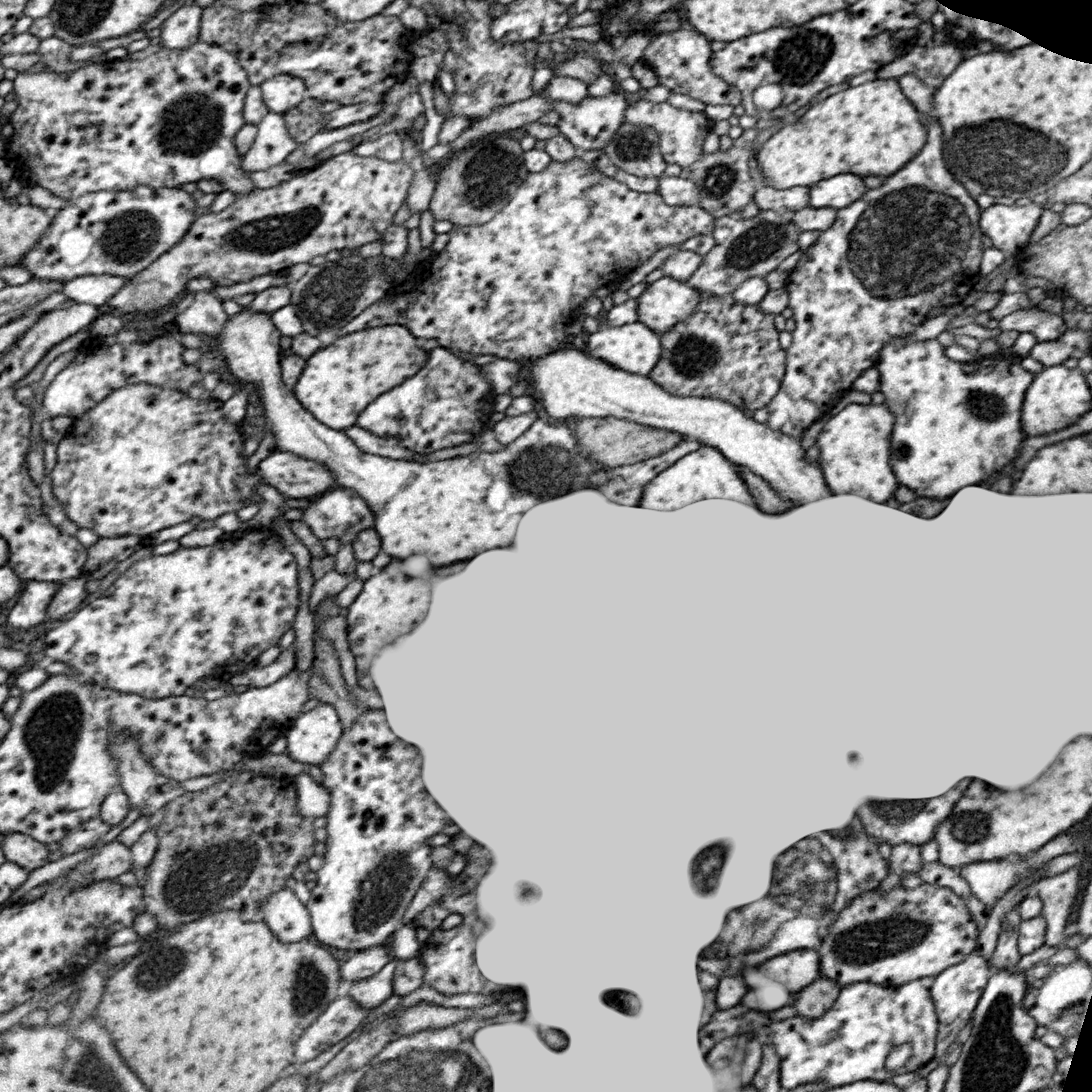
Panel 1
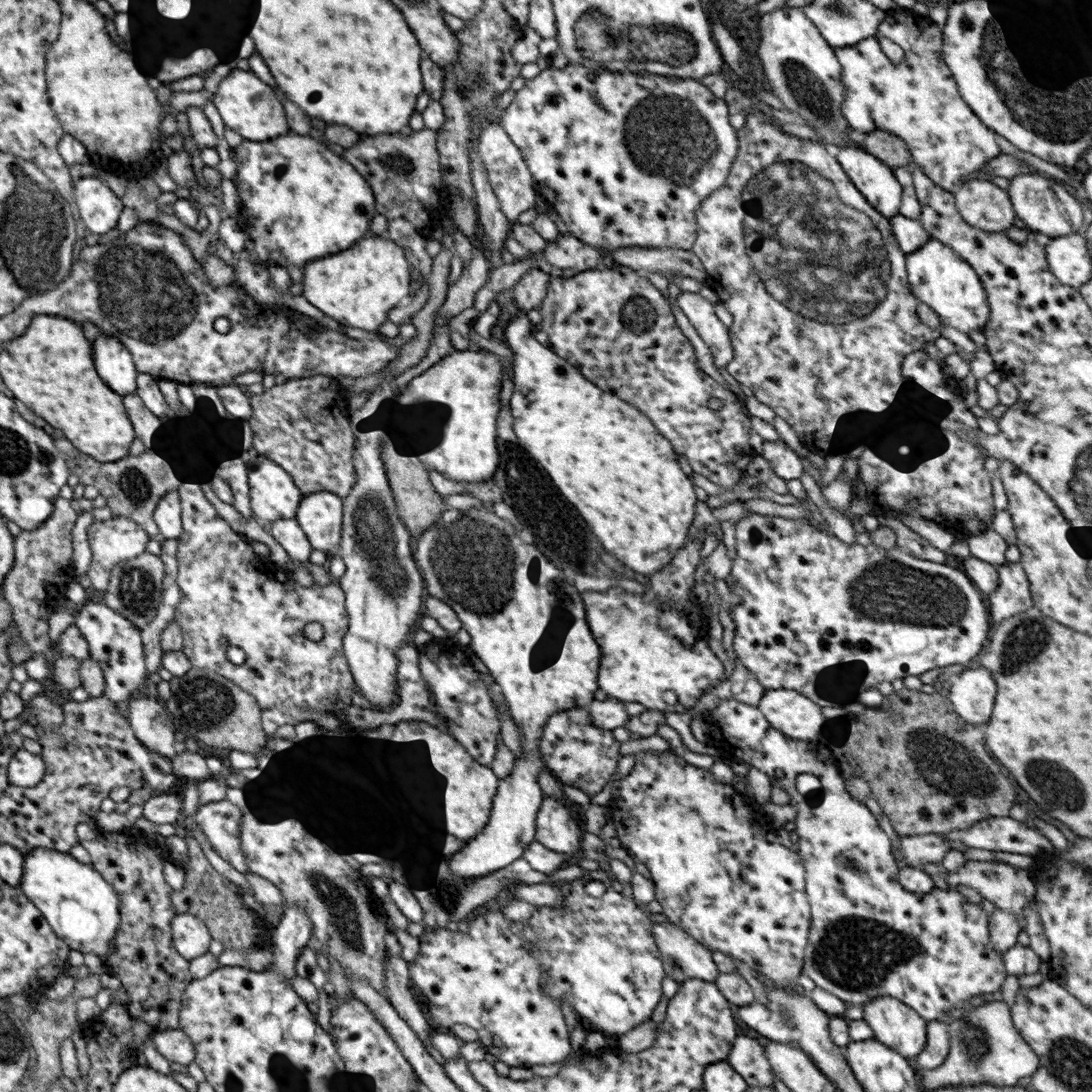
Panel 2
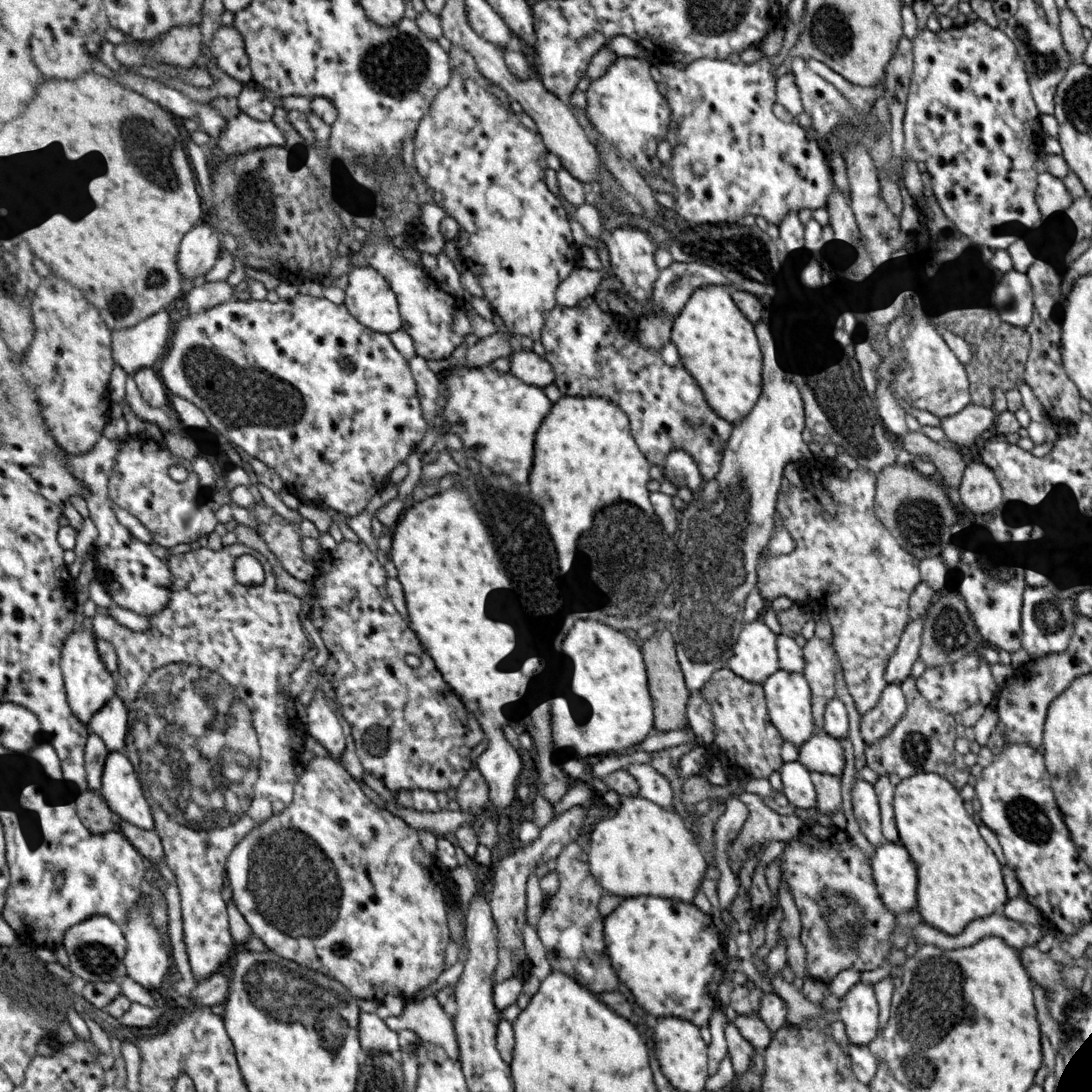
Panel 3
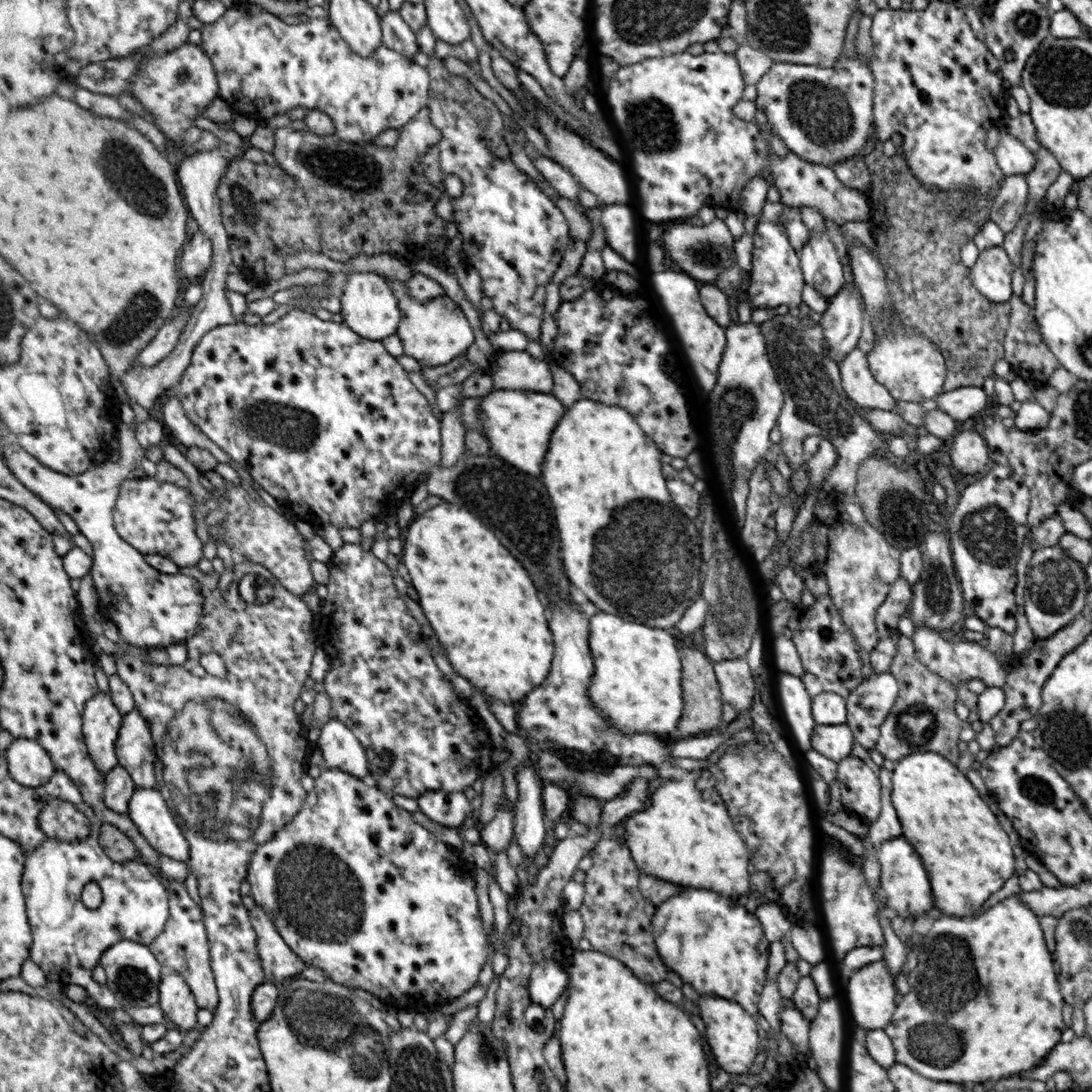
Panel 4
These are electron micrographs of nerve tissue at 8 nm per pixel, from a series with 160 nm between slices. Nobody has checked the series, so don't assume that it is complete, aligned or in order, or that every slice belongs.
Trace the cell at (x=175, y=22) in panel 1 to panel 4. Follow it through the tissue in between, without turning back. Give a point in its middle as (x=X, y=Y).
(x=1013, y=157)

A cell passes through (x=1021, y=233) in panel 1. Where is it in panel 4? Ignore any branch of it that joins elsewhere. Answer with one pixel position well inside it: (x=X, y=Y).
(x=870, y=992)

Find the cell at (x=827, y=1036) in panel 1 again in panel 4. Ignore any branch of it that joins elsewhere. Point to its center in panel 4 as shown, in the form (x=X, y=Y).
(x=68, y=940)

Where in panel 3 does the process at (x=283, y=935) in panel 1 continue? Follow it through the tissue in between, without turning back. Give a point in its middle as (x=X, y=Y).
(x=198, y=253)

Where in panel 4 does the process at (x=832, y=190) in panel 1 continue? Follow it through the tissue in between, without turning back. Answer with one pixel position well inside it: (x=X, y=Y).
(x=902, y=878)

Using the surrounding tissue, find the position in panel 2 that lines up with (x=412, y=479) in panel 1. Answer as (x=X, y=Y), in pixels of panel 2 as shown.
(x=523, y=694)

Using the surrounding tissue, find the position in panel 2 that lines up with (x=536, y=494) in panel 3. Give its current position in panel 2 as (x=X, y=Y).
(x=573, y=592)

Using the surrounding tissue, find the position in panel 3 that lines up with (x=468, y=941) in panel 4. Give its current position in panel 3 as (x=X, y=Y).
(x=437, y=936)

